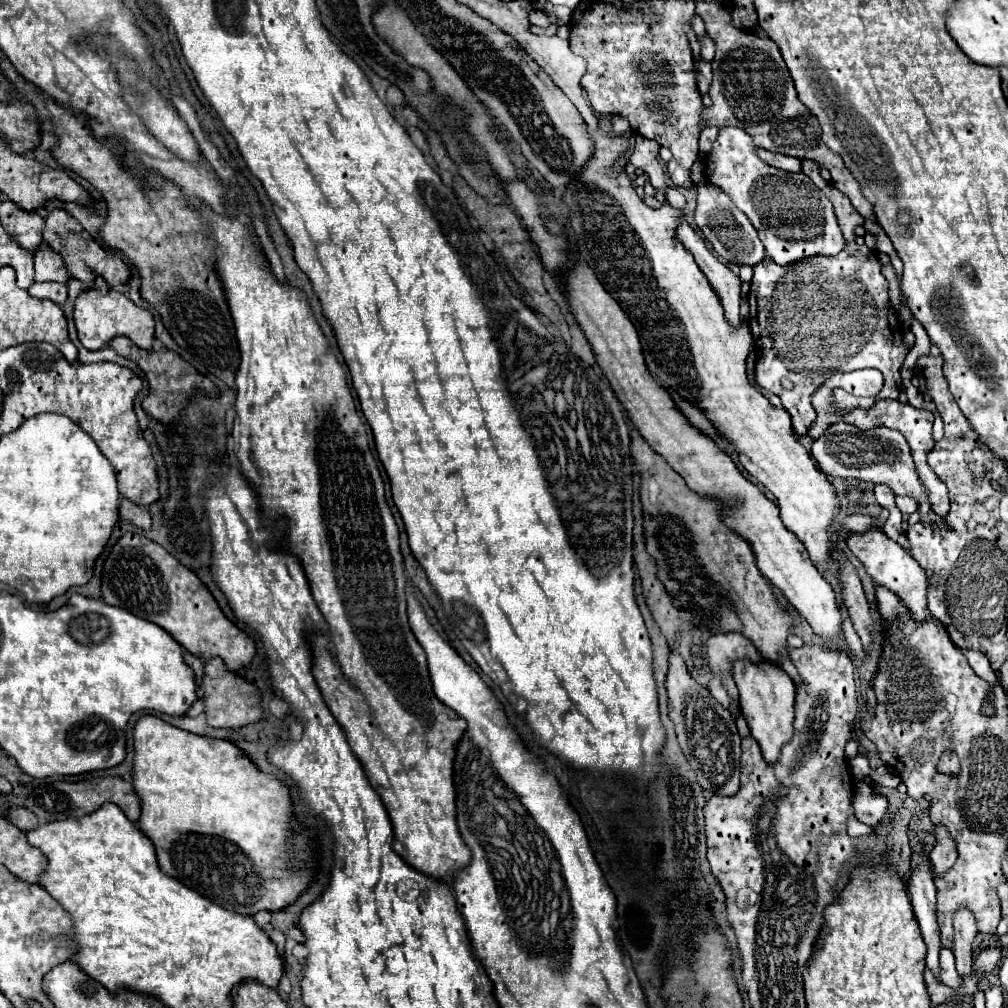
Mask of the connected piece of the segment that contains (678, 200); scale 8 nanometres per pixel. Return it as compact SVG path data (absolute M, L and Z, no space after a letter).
M668 187L664 195L666 195L666 201L668 201L672 207L678 207L678 209L682 209L682 207L686 205L686 199L682 197L682 193L680 193L678 189L670 189L670 187Z

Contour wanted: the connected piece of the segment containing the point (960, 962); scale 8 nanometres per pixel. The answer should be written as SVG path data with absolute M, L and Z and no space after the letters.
M958 907L954 913L954 945L952 951L956 955L958 973L972 973L972 947L976 941L978 929L976 919L970 909Z

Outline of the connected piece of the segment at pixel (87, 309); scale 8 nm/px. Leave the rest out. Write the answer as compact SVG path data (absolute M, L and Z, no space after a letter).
M86 289L80 293L74 305L74 323L78 329L78 339L88 351L104 349L114 337L128 337L132 339L140 349L152 351L154 343L154 317L148 309L142 309L134 305L126 295L108 289L106 293L100 289Z

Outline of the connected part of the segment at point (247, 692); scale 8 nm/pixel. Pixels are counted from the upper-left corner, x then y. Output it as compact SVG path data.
M210 659L206 663L206 675L204 675L204 689L202 689L202 699L206 703L206 717L212 727L242 727L256 723L264 719L264 711L260 705L260 693L258 689L248 683L244 677L232 673L226 669L224 661Z

